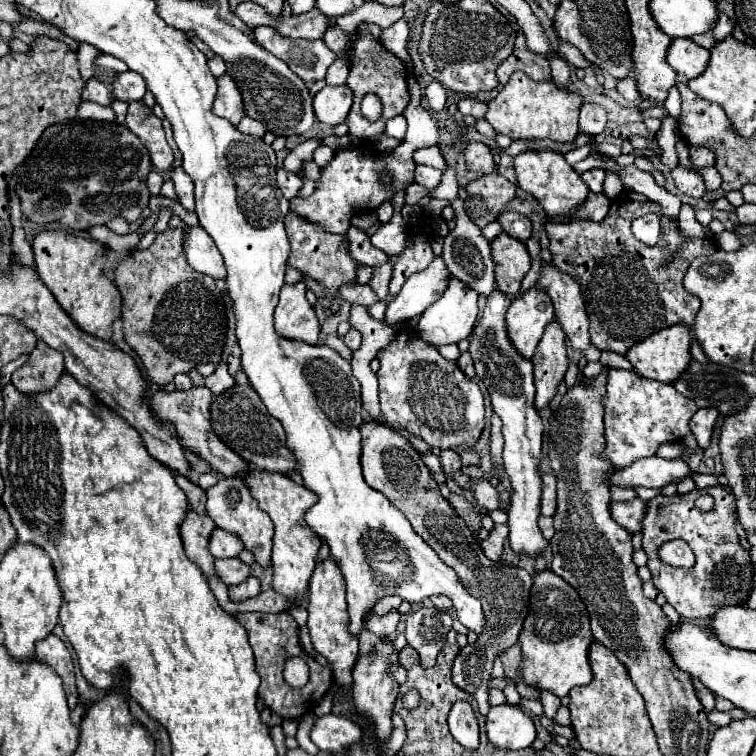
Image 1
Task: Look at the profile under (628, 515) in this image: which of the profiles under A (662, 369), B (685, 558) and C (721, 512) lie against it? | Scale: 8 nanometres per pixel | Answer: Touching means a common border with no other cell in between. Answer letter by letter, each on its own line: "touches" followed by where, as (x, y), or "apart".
A: apart
B: apart
C: touches (641, 517)

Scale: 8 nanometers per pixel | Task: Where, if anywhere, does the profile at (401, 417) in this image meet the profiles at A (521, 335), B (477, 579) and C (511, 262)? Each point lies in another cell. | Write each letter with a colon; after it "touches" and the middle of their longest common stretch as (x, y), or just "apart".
A: apart
B: touches (394, 428)
C: apart

